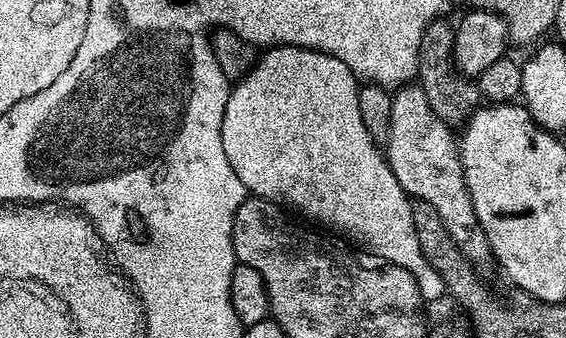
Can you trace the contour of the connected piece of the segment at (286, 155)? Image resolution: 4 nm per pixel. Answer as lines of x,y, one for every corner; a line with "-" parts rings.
275,45
267,48
259,56
258,62
247,71
245,77
230,90
228,107
224,107
224,123
222,124
224,155
228,155
228,163
232,167
232,171
236,171
240,183
244,183
247,194
263,197
266,201
272,201
287,210
299,209
304,216
311,217
312,220
319,221
320,224
327,225
330,229
335,229
339,233
339,235
337,234
339,238
347,237
347,239
342,239
349,242
351,246
369,253
371,257
378,257
381,261
392,263
396,267
404,267
404,271
408,271
418,280
423,298
430,299
430,297
437,295
438,289
440,293
443,288
442,280
440,275
436,275
432,263
428,263
428,259
424,259
424,251
420,251
420,239
416,239
416,223
412,223
410,194
404,191
404,187
400,187
396,175
392,175
392,167
386,162
385,152
380,148
379,142
378,145
374,142
377,141
375,134
368,131
368,127
364,125
364,119
360,117
359,88
359,78
354,76
354,72
347,65
340,63
340,59
336,59
332,55
322,53
318,49
305,49
291,45

